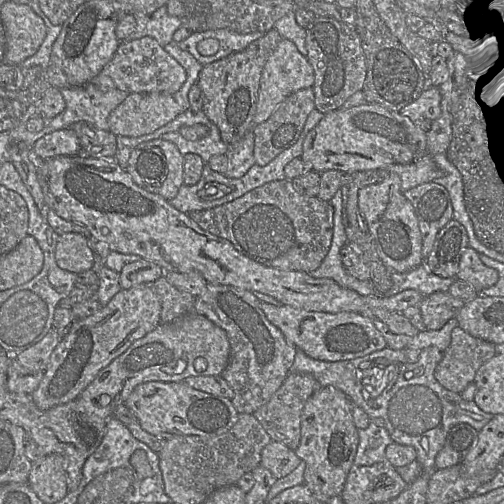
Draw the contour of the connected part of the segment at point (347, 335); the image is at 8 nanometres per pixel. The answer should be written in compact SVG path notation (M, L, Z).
M261 302L260 307L269 322L276 326L293 346L316 360L328 362L352 360L387 347L385 338L372 321L360 313L308 311L266 302Z

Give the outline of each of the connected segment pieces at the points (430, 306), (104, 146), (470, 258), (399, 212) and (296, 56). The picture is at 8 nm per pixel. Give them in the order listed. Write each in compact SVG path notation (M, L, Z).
M438 291L424 296L419 308L426 329L441 329L451 318L457 316L464 304L464 301L453 297L448 291Z
M78 122L71 127L79 138L82 151L88 157L114 158L117 151L116 135L95 126Z
M468 245L461 255L456 279L467 281L480 293L485 288L494 286L499 274L497 270L486 266L479 253Z
M390 173L383 181L361 188L358 191L358 208L374 238L382 262L392 272L405 273L424 262L418 219L413 205L401 190L398 174Z
M282 38L263 67L253 124L256 125L266 121L275 108L290 94L304 88L313 87L313 84L314 71L307 58L298 51L292 41Z

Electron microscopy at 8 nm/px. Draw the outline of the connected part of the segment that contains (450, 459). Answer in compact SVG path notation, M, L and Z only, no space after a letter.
M458 423L449 430L444 445L435 457L436 469L460 464L476 445L479 432L466 423Z

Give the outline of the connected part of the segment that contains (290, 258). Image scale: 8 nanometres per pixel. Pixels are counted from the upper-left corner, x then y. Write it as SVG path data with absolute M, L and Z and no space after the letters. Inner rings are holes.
M289 179L274 180L254 188L239 198L223 205L188 213L202 229L229 240L241 254L265 266L282 270L311 272L316 270L327 255L333 237L333 207L317 196L297 192Z

